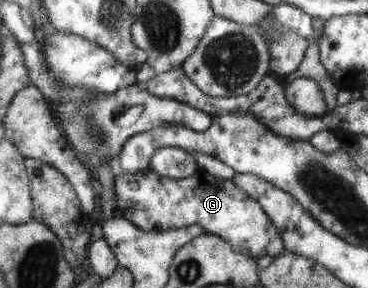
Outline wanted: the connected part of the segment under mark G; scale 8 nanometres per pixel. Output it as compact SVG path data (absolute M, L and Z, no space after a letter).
M147 166L145 171L132 174L119 173L114 186L118 214L132 222L139 230L165 232L171 229L197 225L204 228L207 233L219 236L235 251L242 252L245 256L250 256L255 260L263 256L276 257L287 251L279 231L273 226L263 207L247 193L239 190L232 179L216 179L200 168L193 176L187 178L167 178L159 176L151 166Z

